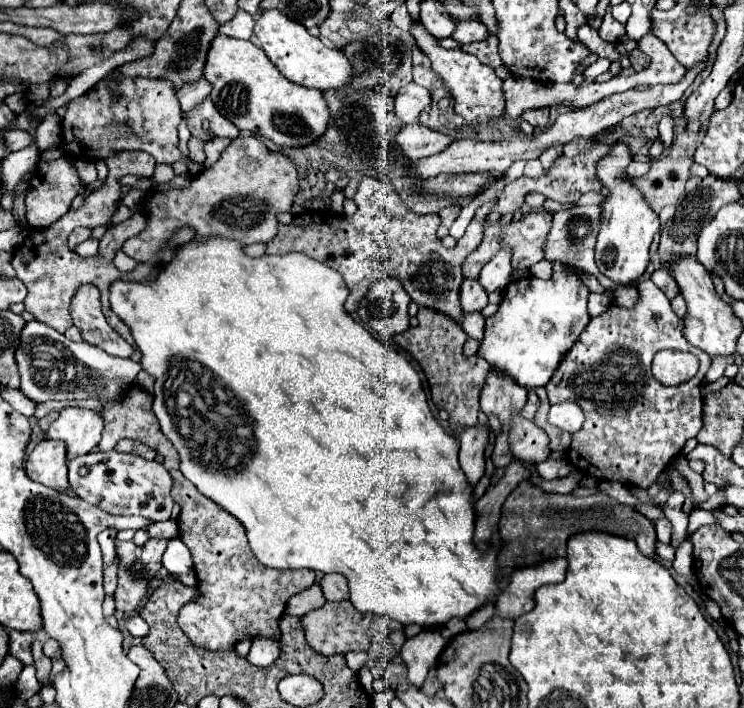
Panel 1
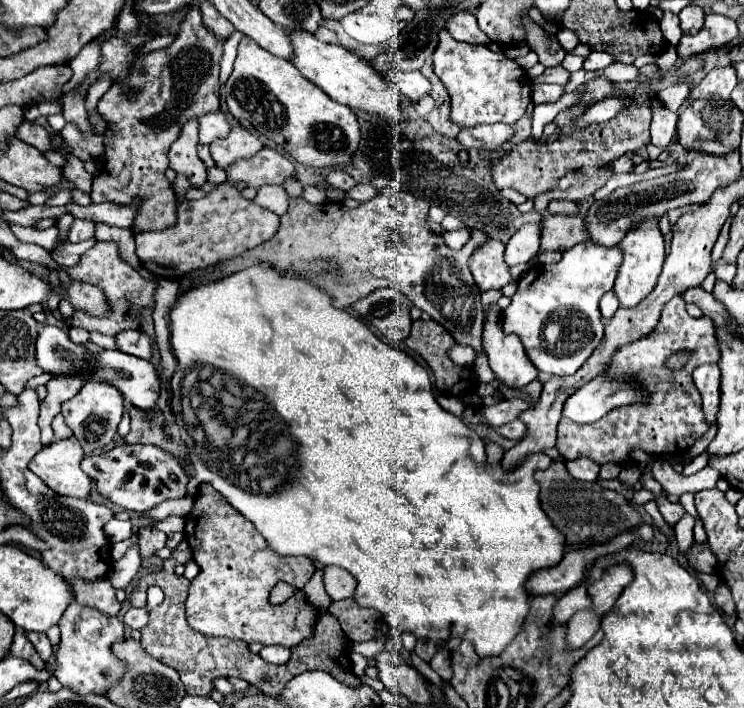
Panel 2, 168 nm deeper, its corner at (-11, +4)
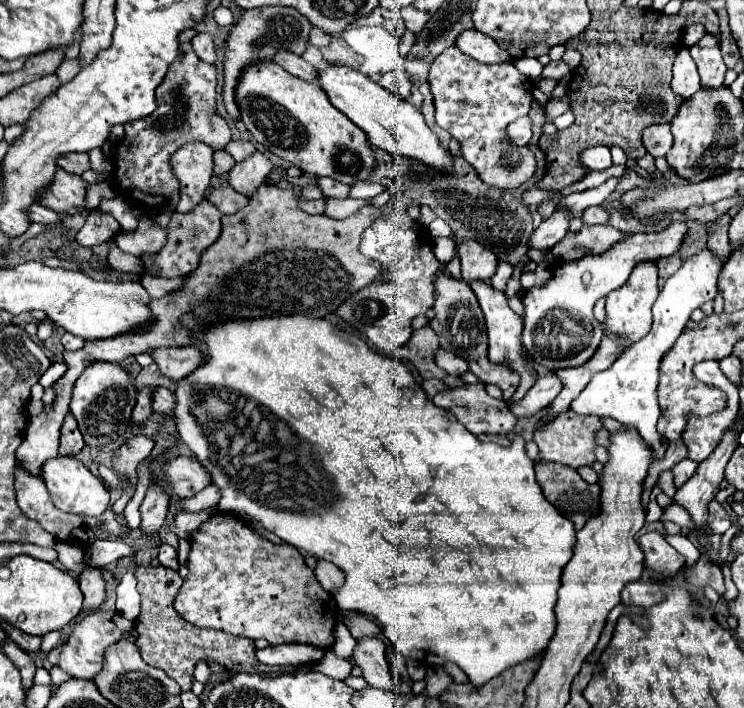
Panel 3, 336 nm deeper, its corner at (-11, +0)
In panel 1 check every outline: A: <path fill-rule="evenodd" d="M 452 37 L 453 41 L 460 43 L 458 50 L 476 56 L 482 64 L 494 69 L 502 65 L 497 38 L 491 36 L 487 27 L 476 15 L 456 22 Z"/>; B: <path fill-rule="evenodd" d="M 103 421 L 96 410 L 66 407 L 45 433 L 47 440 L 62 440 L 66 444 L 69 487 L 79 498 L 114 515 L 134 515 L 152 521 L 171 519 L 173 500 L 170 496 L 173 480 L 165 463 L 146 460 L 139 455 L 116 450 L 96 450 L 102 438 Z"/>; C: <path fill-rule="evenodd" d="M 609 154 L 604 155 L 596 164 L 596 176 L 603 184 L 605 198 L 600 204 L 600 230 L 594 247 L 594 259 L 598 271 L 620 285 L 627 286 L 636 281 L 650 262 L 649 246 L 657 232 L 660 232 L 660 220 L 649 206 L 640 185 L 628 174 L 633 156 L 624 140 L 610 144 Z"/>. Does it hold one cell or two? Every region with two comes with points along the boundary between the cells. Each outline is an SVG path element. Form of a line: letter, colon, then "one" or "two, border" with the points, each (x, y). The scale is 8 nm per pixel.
A: two, border (489, 34), (478, 41), (470, 41), (460, 45)
B: two, border (95, 450), (85, 452), (68, 461)
C: one

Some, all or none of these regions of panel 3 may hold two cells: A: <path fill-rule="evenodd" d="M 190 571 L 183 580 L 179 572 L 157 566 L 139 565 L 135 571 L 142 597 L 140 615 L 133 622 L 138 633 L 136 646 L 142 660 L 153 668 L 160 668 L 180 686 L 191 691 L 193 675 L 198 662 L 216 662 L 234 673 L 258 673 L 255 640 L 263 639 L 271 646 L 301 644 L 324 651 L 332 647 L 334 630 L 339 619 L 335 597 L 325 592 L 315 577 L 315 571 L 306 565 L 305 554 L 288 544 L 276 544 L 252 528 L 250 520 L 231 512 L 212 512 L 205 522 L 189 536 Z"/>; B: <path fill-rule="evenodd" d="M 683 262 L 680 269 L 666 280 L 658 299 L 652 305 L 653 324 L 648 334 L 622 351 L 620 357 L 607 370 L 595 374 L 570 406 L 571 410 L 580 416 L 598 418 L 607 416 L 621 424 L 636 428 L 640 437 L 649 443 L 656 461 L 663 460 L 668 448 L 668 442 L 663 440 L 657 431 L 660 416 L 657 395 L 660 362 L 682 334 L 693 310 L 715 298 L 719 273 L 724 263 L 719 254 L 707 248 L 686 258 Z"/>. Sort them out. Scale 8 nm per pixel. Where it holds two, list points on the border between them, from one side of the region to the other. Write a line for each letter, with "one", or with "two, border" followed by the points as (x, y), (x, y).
A: two, border (183, 580), (173, 600), (173, 607), (183, 617), (198, 627), (220, 629), (254, 640)
B: one

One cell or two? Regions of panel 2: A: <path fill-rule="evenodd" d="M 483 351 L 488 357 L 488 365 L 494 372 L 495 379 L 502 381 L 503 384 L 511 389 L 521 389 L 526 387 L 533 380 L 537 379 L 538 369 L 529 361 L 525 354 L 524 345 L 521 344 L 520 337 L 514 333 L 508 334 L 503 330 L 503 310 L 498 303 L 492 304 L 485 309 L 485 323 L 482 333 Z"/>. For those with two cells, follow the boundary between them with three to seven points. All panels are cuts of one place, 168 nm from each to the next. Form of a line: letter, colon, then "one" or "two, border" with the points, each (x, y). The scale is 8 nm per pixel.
A: one

